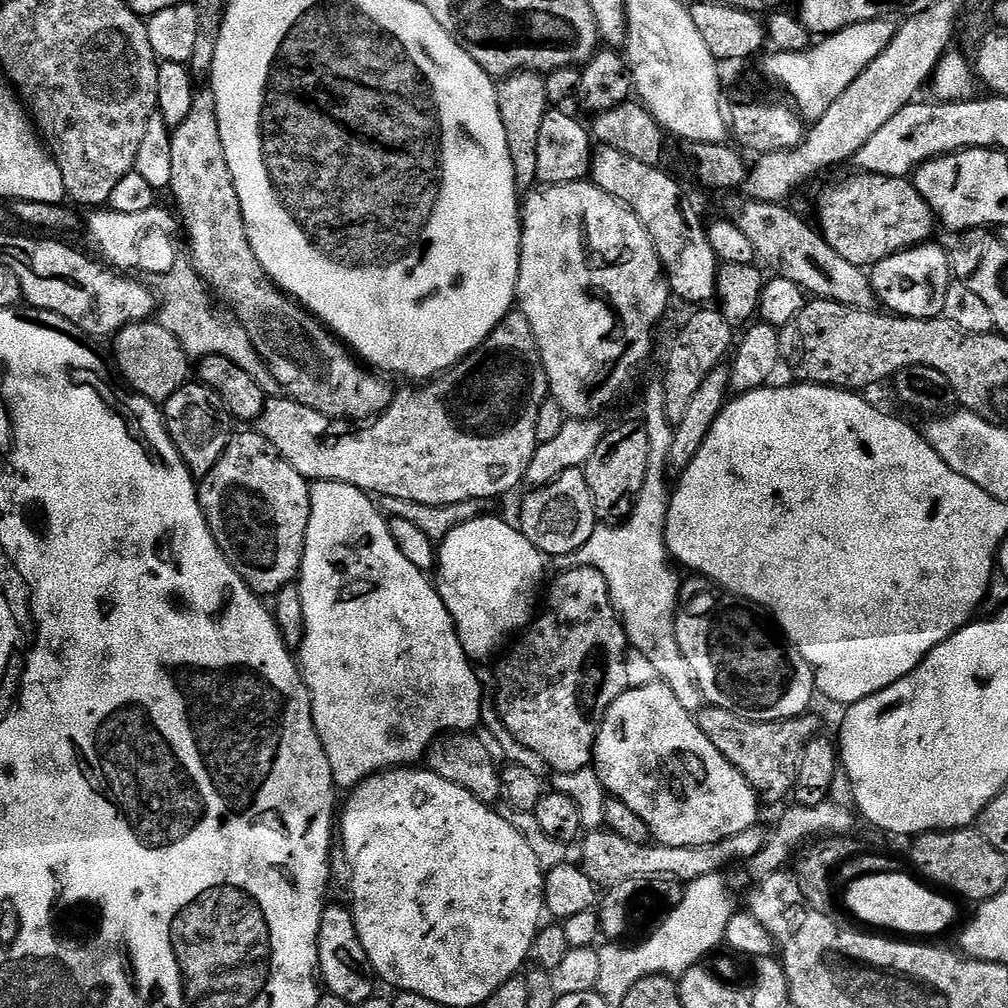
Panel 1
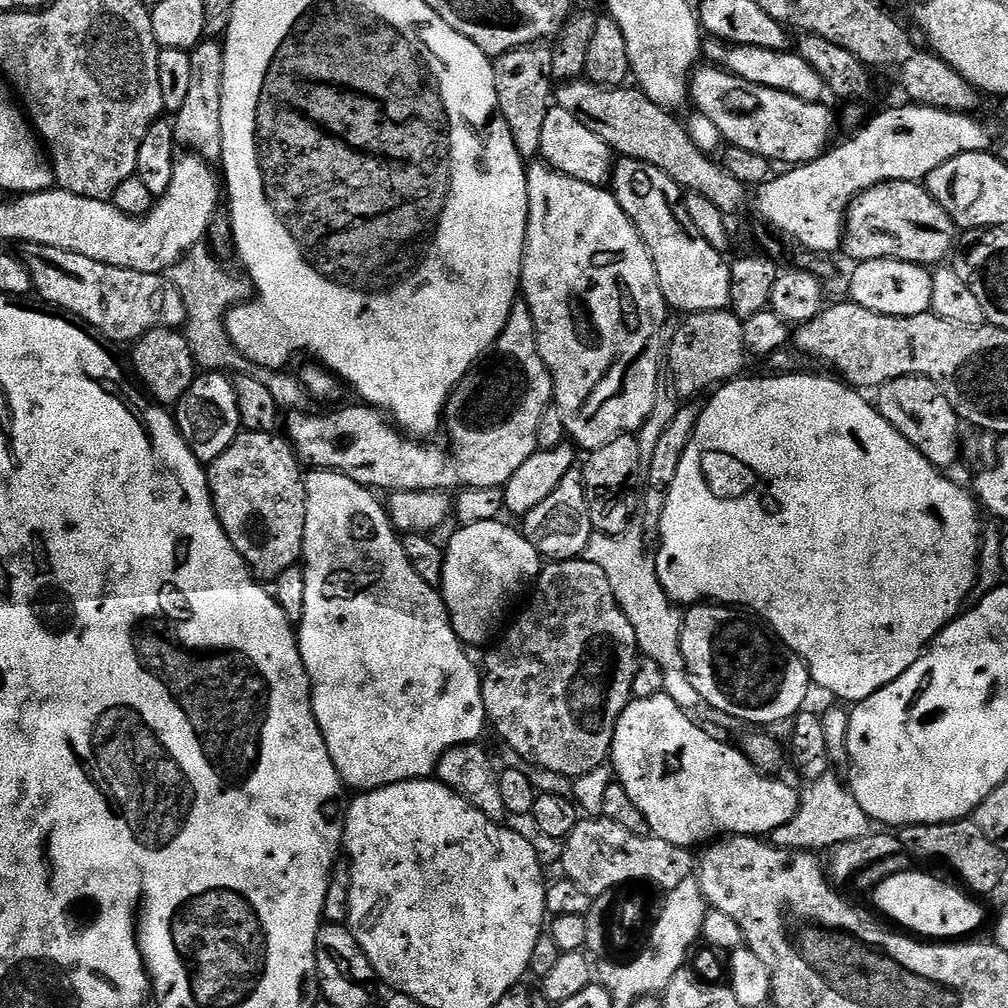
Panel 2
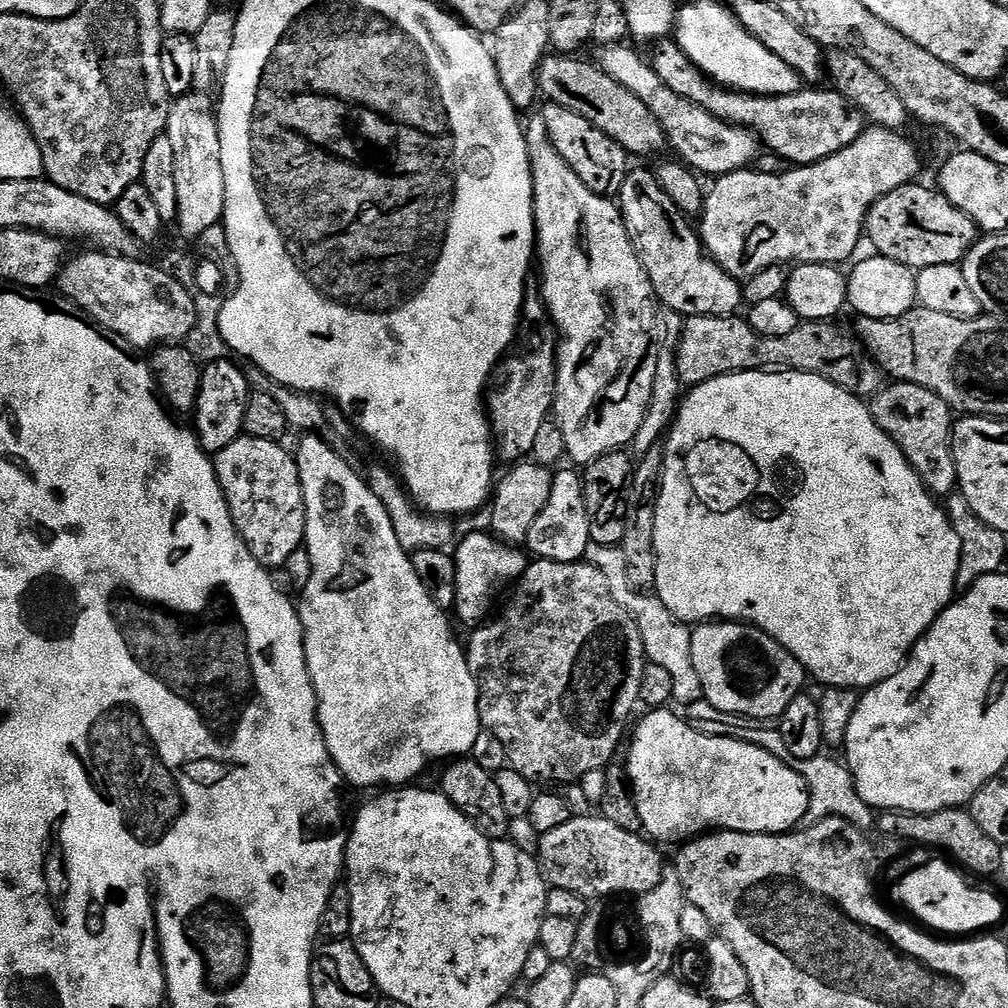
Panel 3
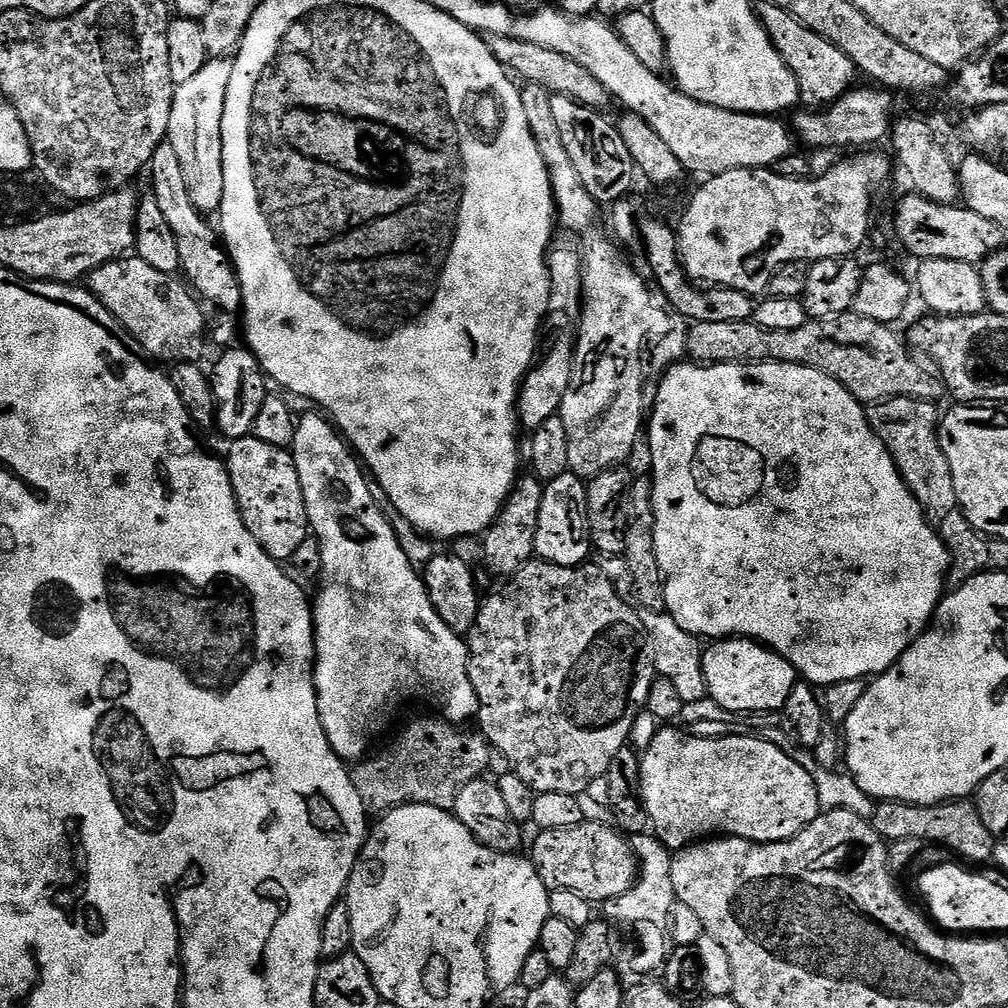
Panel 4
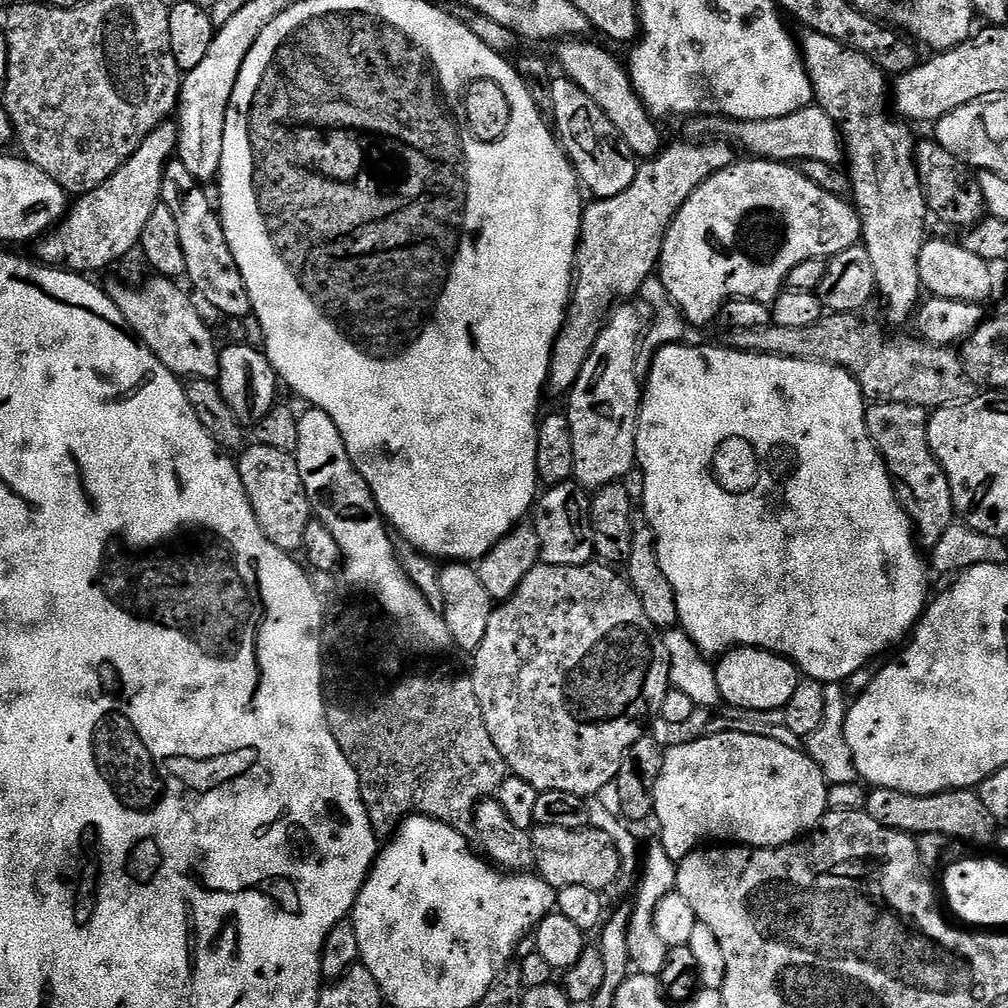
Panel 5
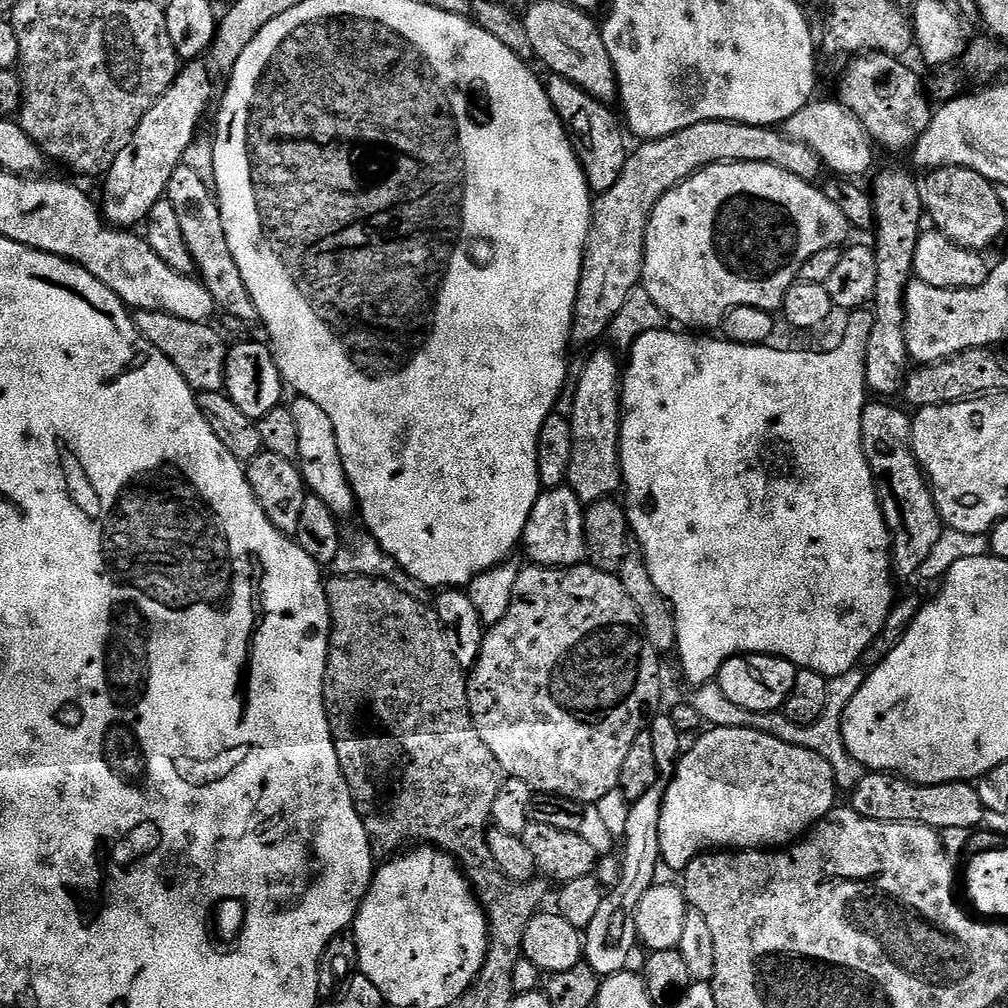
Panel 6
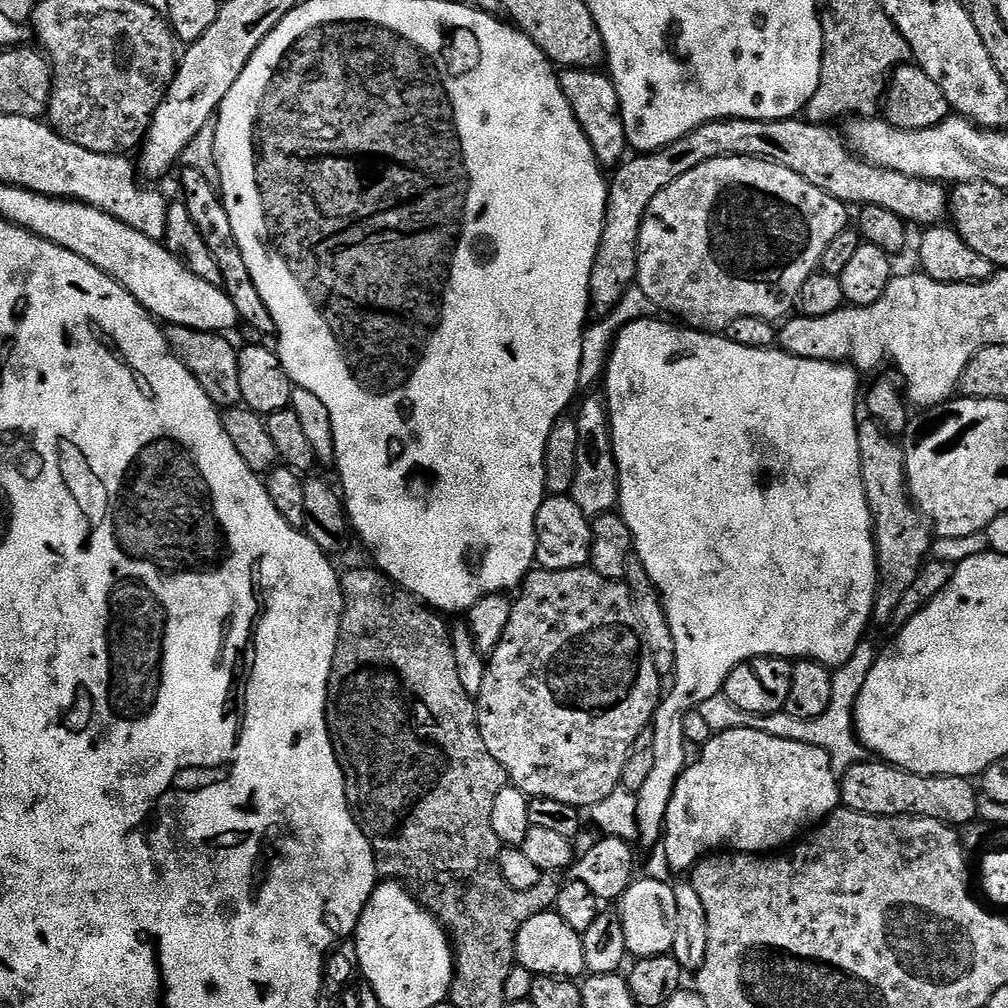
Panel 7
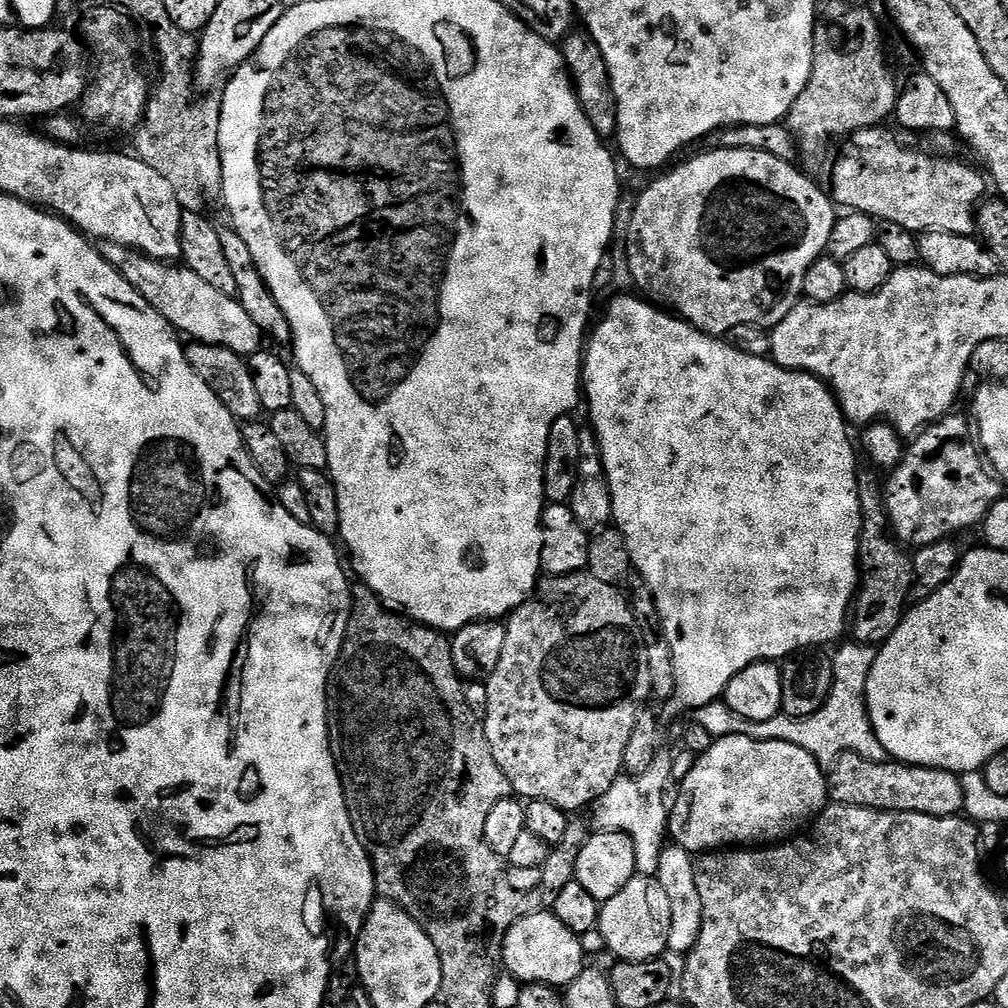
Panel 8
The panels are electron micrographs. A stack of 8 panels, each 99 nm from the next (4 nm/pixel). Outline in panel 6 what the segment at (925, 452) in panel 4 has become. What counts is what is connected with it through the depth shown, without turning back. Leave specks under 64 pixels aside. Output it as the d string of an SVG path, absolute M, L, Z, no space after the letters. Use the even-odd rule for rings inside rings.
M892 402L865 403L862 410L862 450L876 481L880 508L892 538L892 563L897 577L920 576L922 566L938 538L946 531L944 519L934 498L923 468L912 449L912 416L895 408Z

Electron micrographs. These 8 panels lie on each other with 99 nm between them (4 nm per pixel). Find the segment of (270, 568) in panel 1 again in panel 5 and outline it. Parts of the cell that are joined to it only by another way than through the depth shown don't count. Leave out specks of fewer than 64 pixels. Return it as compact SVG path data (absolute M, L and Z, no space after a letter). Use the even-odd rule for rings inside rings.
M255 442L249 443L240 454L238 467L242 486L246 490L246 498L250 498L254 518L258 518L258 526L262 526L262 534L266 534L266 538L270 538L278 550L299 553L306 526L314 519L314 513L308 501L306 486L302 486L302 474L298 474L295 455Z

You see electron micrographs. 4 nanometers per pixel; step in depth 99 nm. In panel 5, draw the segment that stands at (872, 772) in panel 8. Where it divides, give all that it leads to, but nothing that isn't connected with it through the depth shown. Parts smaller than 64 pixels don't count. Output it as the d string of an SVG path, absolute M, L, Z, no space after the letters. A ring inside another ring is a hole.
M872 788L867 793L863 811L867 812L870 818L874 818L874 822L879 822L890 830L907 832L914 837L944 834L949 841L962 840L969 846L991 845L998 831L994 814L986 810L979 791L966 788L955 788L953 792L939 792L933 796L915 796L889 788Z

